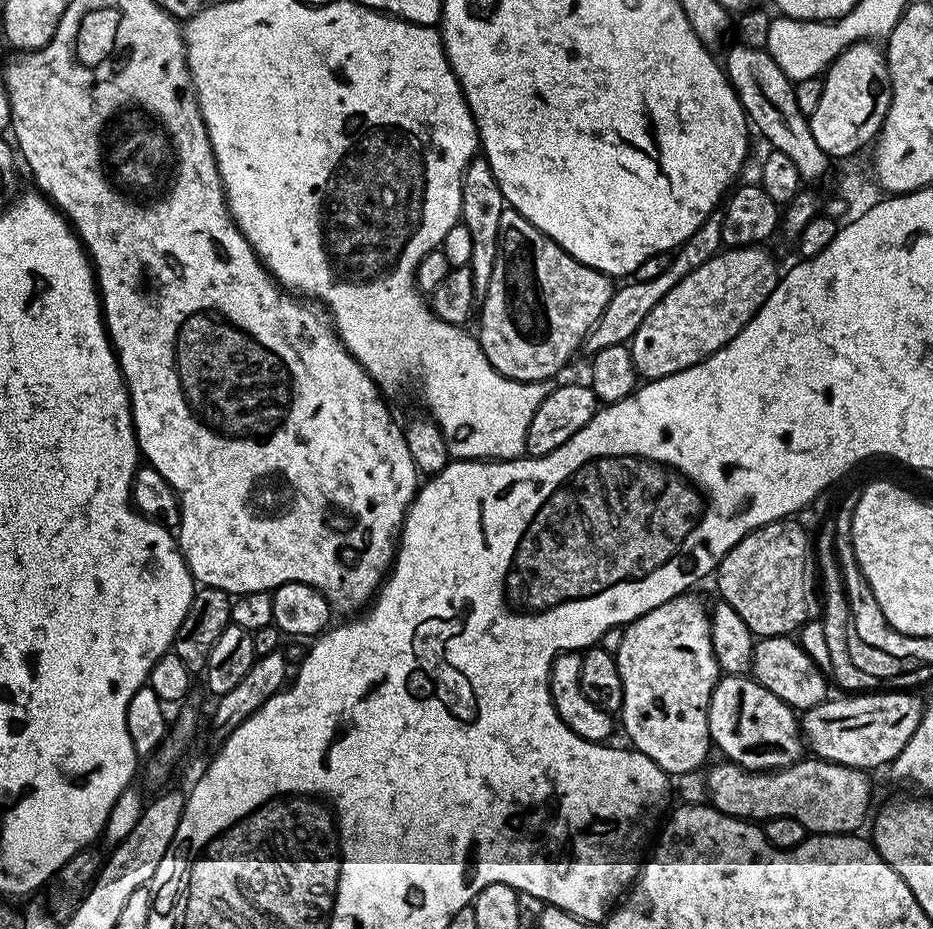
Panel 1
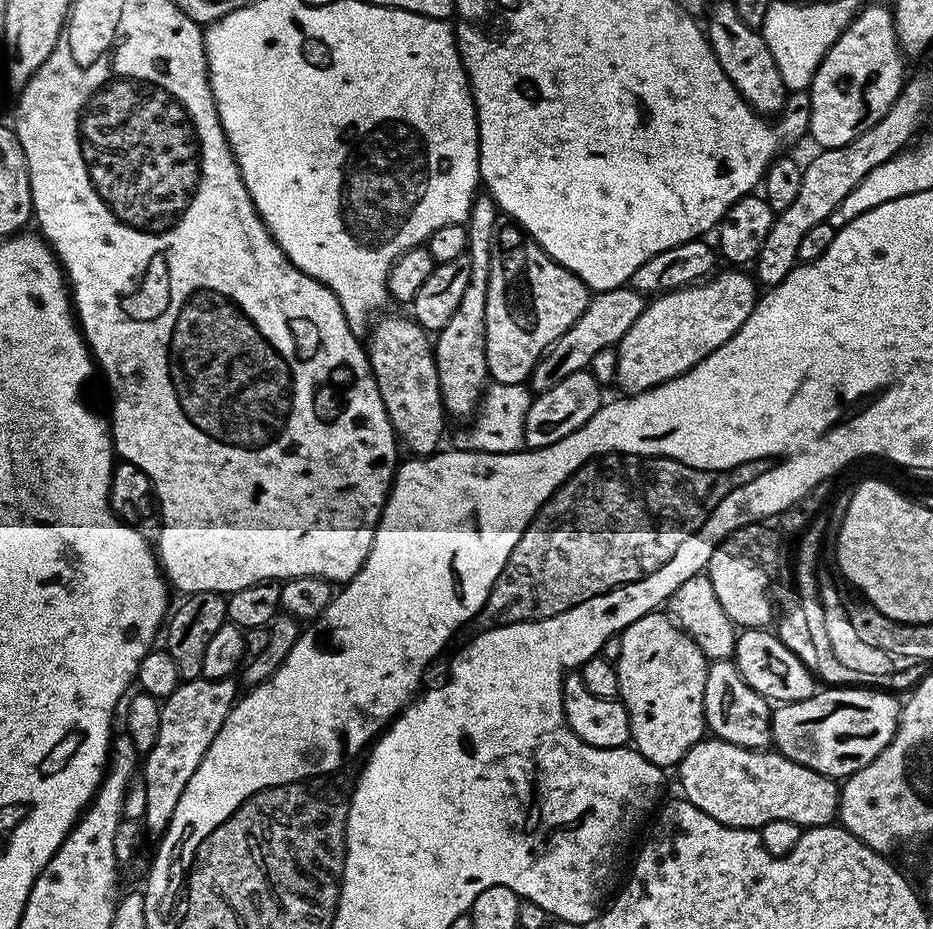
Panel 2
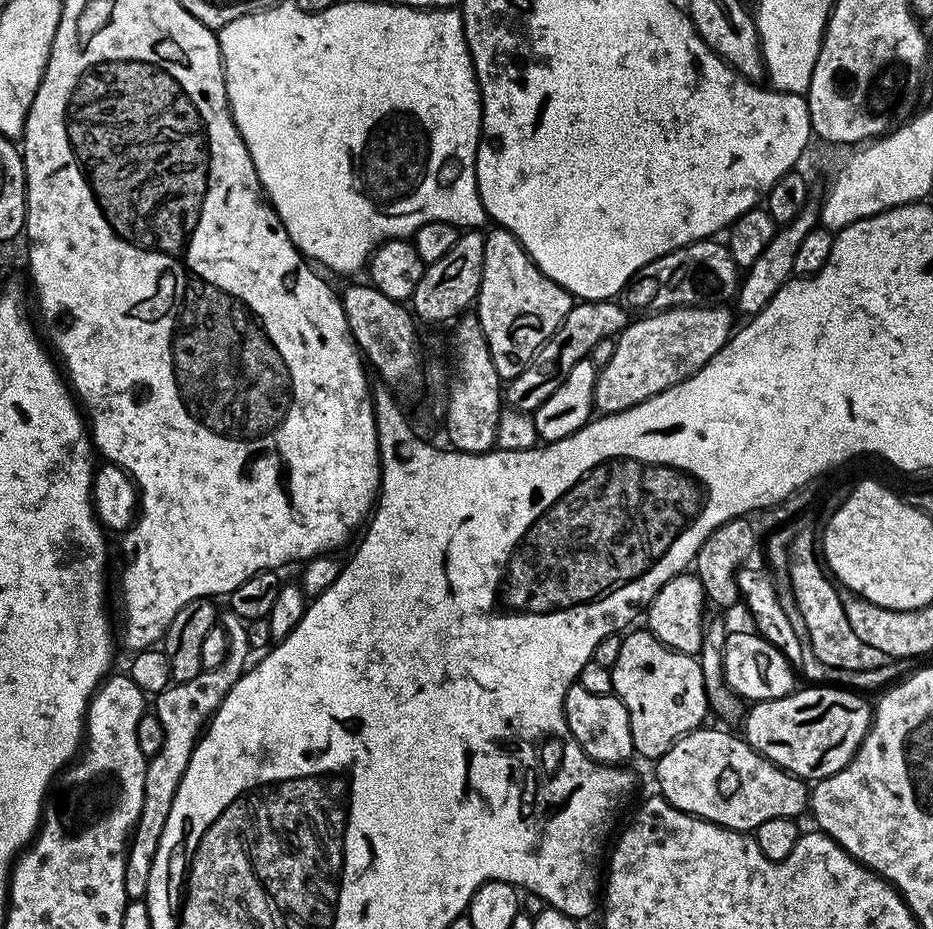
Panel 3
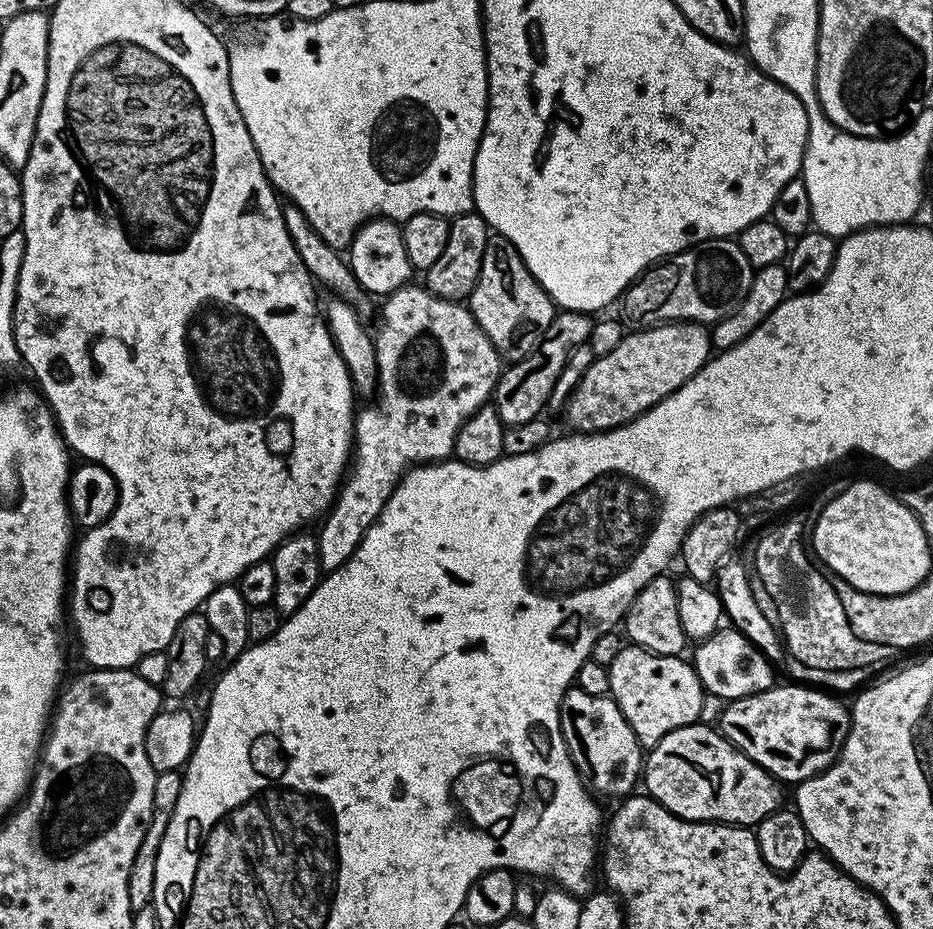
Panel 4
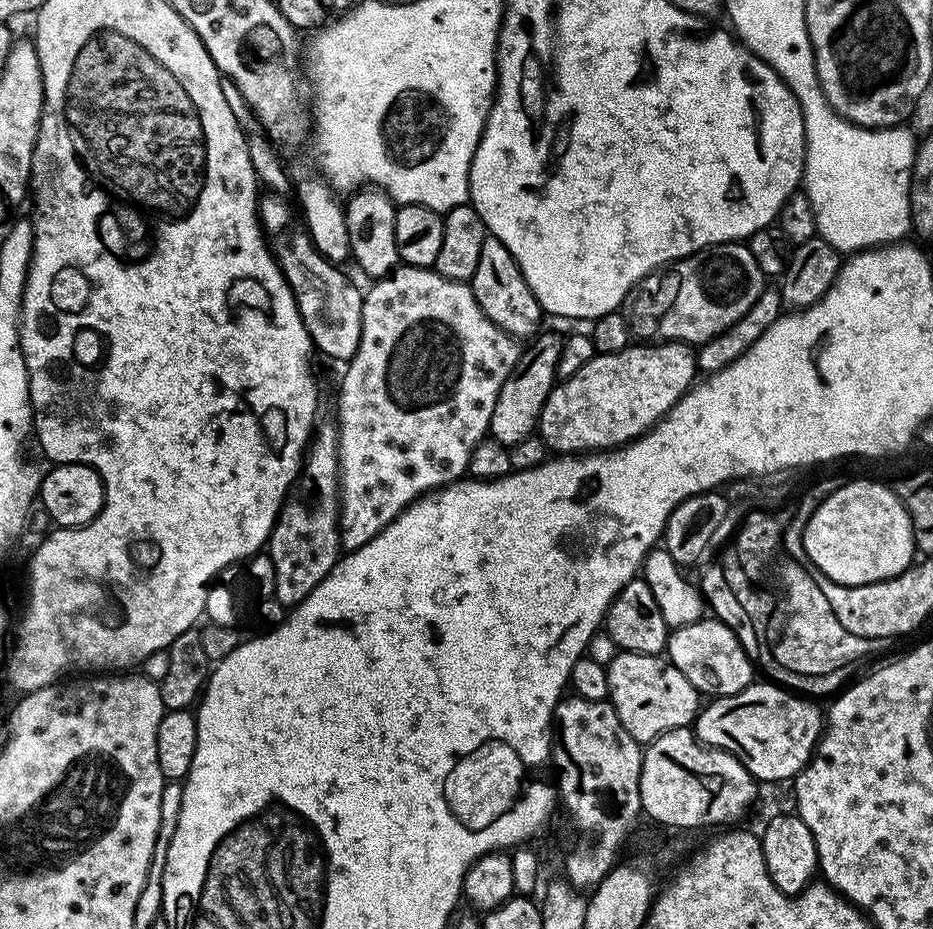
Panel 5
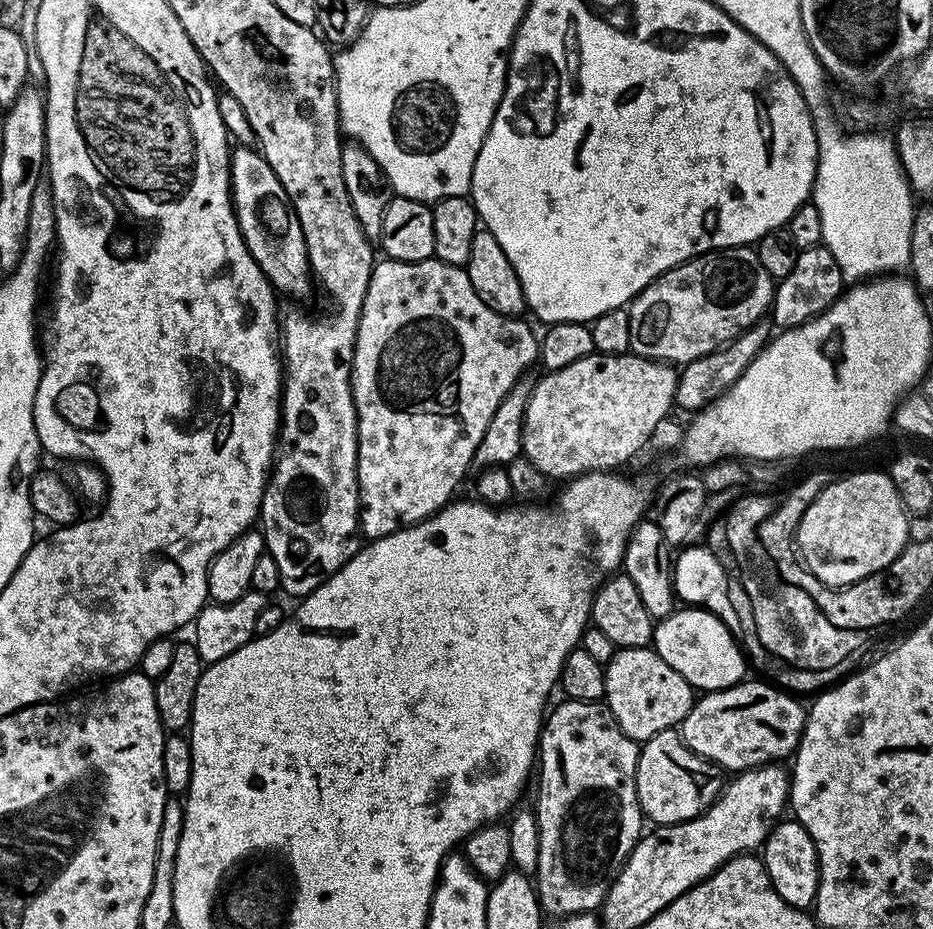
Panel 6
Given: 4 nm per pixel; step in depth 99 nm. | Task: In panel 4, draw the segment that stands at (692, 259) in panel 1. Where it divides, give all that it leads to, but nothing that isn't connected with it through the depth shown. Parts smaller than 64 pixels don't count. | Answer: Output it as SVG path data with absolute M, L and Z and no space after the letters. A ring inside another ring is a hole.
M557 311L532 352L518 361L509 363L503 369L496 384L494 407L498 410L504 425L530 422L543 413L540 411L548 408L548 399L554 390L554 382L558 382L558 374L562 374L562 366L566 366L570 354L576 347L587 344L593 323L593 317L587 312Z

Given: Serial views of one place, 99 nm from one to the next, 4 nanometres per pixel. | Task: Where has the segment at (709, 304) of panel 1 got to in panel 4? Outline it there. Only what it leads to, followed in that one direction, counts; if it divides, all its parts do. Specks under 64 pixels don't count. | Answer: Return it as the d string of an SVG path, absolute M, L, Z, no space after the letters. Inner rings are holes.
M673 322L632 330L610 354L597 356L562 409L569 429L580 434L605 432L628 424L662 398L674 394L713 355L712 338L703 324Z

